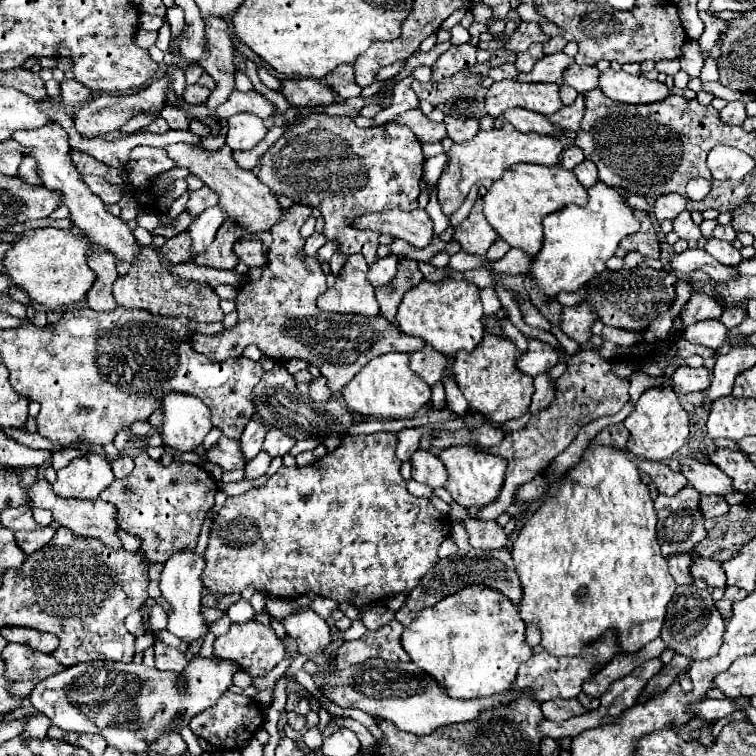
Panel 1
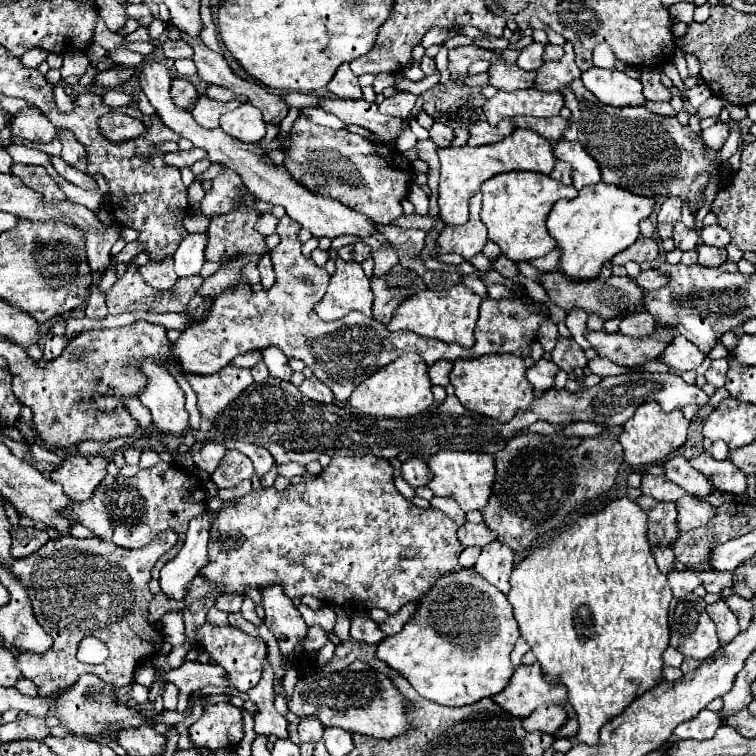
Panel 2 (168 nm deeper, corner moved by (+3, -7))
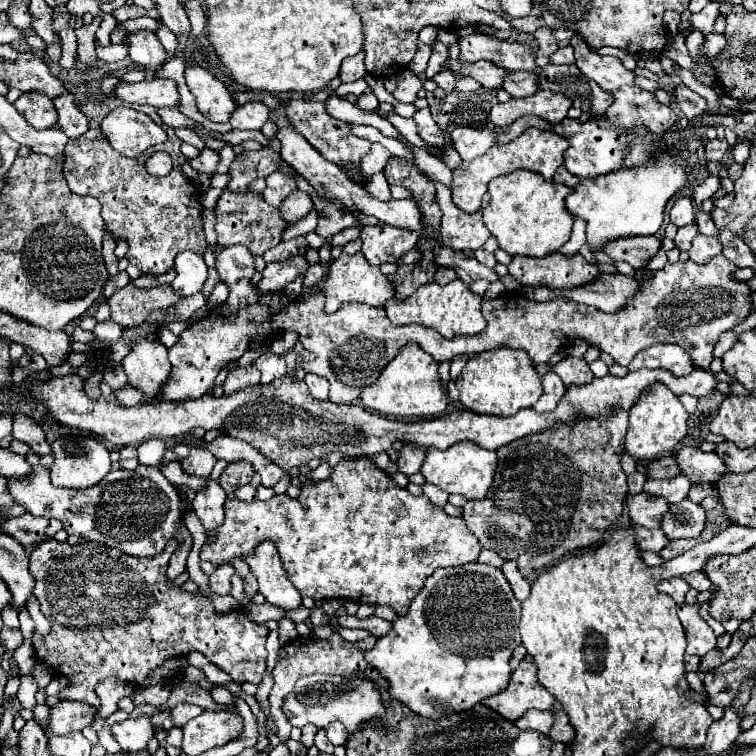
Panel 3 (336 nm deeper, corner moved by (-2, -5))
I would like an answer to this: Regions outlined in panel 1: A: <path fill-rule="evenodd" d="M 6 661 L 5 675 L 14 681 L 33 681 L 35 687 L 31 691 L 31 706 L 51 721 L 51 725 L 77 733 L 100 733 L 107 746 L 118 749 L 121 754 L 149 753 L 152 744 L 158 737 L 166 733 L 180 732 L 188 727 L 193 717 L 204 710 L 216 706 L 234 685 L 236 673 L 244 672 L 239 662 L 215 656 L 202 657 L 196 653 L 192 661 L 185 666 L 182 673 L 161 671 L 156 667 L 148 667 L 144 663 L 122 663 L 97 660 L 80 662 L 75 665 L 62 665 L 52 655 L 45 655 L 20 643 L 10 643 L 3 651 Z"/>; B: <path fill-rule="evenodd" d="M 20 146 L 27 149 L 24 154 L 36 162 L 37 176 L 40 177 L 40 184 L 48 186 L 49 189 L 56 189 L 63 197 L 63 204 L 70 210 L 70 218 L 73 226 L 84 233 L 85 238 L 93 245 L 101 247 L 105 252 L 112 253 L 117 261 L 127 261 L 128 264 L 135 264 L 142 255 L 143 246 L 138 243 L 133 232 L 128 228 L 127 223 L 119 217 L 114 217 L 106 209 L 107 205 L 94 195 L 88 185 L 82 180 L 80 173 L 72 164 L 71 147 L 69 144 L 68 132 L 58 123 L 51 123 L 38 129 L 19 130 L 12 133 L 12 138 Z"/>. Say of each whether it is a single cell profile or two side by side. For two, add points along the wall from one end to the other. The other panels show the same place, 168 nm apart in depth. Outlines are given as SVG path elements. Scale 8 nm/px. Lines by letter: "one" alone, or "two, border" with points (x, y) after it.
A: two, border (67, 668), (51, 674), (35, 682)
B: one

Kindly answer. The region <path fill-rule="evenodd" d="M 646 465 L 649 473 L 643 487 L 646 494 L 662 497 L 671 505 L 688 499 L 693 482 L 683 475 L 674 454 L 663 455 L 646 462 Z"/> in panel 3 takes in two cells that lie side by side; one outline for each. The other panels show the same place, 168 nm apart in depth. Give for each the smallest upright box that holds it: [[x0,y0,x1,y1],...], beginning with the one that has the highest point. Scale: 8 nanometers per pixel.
[[646,455,683,479],[643,475,693,505]]

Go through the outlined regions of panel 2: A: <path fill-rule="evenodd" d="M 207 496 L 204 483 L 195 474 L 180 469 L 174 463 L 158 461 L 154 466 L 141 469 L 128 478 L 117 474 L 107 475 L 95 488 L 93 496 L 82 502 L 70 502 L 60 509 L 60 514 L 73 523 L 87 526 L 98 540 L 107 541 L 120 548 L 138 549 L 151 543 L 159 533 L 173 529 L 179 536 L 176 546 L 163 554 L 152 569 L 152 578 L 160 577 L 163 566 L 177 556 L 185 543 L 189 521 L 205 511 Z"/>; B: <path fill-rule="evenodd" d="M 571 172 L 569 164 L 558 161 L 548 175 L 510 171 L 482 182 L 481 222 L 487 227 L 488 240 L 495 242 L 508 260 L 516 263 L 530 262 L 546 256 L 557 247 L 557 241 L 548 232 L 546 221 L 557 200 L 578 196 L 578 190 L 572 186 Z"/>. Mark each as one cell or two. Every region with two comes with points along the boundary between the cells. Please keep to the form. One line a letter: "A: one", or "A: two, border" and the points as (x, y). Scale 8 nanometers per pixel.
A: one
B: two, border (547, 175), (559, 180), (571, 185)

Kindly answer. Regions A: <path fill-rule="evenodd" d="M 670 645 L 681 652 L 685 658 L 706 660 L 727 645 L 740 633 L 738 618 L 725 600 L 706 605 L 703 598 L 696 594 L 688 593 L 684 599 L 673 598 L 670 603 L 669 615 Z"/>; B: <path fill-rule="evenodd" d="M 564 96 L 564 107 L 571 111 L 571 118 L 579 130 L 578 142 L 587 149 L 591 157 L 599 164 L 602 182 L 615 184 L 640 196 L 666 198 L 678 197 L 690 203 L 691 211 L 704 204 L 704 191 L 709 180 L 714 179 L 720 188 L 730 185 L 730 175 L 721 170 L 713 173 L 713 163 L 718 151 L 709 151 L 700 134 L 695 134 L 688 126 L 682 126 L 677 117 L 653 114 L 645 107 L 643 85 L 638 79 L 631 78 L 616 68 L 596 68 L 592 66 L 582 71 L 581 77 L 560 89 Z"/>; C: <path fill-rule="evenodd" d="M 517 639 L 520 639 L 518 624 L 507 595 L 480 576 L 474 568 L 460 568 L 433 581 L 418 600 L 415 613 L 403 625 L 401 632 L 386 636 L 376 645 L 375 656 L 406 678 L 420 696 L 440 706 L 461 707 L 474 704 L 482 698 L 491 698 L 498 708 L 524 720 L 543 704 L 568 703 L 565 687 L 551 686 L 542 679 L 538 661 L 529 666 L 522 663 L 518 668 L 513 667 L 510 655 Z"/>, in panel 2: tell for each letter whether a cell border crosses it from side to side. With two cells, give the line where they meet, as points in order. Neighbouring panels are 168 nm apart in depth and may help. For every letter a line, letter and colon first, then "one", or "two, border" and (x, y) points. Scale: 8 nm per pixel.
A: two, border (706, 605), (706, 614), (716, 627), (716, 636), (720, 646)
B: two, border (580, 78), (581, 82), (605, 103), (616, 106), (644, 105)
C: two, border (515, 668), (506, 684), (491, 698)

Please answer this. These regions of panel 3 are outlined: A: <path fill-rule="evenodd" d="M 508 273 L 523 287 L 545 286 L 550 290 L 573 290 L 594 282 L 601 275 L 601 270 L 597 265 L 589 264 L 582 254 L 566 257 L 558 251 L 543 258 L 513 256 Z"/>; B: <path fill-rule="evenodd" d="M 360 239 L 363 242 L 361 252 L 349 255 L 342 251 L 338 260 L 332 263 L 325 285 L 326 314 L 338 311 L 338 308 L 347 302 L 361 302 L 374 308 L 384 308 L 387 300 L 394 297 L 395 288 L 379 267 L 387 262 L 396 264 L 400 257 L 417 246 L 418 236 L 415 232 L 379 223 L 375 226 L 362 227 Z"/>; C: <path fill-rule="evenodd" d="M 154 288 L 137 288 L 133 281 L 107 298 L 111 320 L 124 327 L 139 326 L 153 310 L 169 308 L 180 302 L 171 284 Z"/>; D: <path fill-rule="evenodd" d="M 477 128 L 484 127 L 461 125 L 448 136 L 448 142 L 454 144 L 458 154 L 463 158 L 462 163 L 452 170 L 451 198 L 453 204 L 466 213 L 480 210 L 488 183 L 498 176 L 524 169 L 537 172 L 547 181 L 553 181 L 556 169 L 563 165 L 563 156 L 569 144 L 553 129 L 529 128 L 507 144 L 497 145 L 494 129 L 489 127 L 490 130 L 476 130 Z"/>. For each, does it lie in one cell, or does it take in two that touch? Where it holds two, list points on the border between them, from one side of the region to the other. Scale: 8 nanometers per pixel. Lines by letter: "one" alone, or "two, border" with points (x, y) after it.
A: one
B: two, border (361, 250), (362, 255), (367, 261), (379, 266)
C: one
D: two, border (496, 145), (492, 145), (472, 159), (463, 161)

